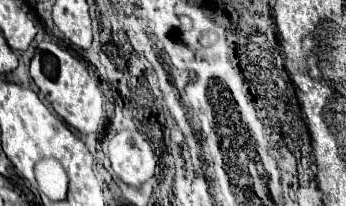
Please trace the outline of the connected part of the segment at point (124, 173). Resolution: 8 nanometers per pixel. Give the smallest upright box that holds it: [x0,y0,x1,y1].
[108,129,156,187]

